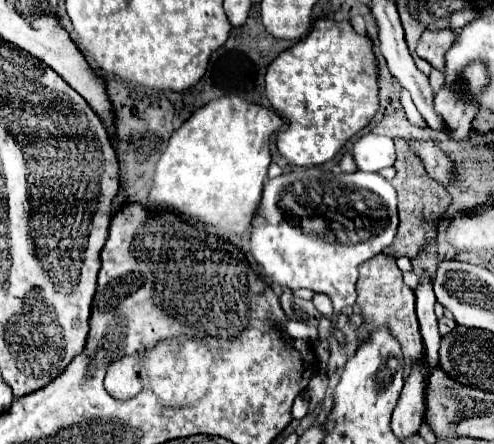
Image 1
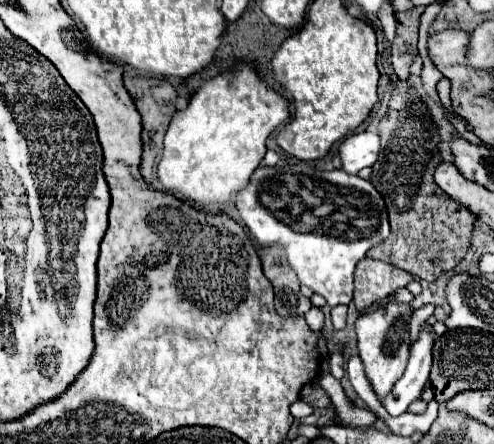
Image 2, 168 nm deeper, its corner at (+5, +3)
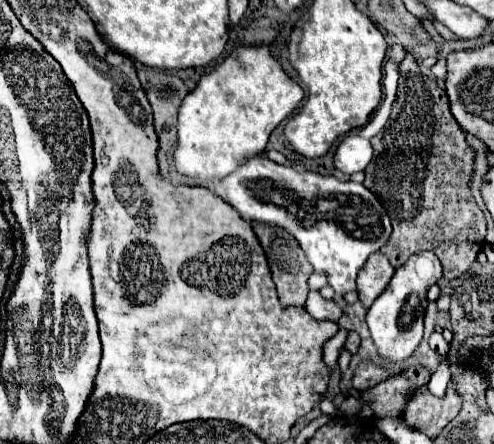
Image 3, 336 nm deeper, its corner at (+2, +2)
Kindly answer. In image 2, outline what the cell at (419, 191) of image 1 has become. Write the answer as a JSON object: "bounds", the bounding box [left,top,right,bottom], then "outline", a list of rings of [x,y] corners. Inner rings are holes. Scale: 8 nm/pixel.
{"bounds":[366,7,476,281],"outline":[[[412,7],[396,13],[396,37],[392,41],[392,65],[400,77],[400,89],[392,95],[388,113],[382,117],[378,133],[382,141],[380,159],[372,167],[370,181],[382,193],[390,215],[392,233],[386,241],[372,247],[366,255],[400,267],[424,281],[434,281],[440,273],[458,265],[470,247],[470,231],[476,217],[460,203],[452,201],[432,179],[436,165],[442,161],[438,153],[438,129],[432,123],[424,101],[414,89],[408,89],[404,79],[410,75],[408,67],[418,57],[418,27],[424,7]]]}

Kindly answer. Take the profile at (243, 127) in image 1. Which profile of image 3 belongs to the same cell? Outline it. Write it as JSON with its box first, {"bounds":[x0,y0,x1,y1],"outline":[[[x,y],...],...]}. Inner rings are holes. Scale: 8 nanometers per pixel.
{"bounds":[177,46,303,184],"outline":[[[241,46],[219,66],[201,76],[195,90],[179,106],[177,172],[195,184],[221,180],[241,166],[247,156],[263,154],[269,134],[303,100],[303,90],[289,78],[265,46]]]}

